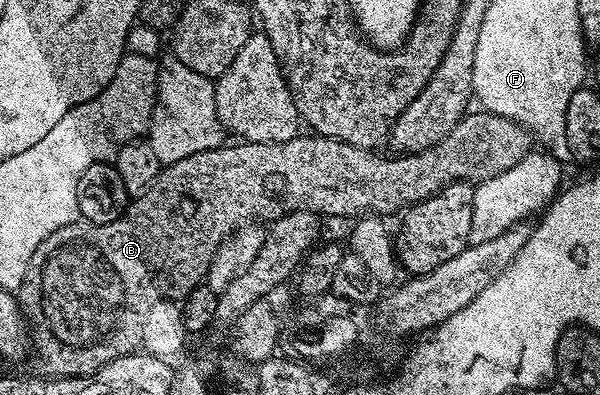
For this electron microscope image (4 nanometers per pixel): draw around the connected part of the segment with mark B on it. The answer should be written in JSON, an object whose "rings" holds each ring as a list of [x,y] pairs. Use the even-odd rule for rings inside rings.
{"rings":[[[471,111],[462,117],[453,127],[453,131],[449,131],[449,135],[445,135],[445,139],[441,139],[441,143],[423,149],[420,153],[395,155],[399,157],[393,158],[392,161],[387,157],[378,157],[378,152],[359,149],[356,145],[347,145],[343,141],[334,141],[331,137],[320,137],[318,135],[310,135],[311,137],[297,135],[288,141],[248,140],[246,143],[235,143],[239,145],[224,143],[218,149],[203,150],[199,154],[189,155],[188,158],[181,159],[180,162],[160,168],[159,178],[140,197],[134,198],[124,209],[123,214],[117,219],[113,219],[113,223],[98,225],[80,219],[53,231],[37,247],[37,251],[33,251],[33,259],[29,259],[29,271],[25,271],[25,279],[19,284],[17,290],[17,300],[23,310],[23,316],[29,322],[29,337],[33,342],[33,353],[39,356],[39,361],[43,364],[42,372],[52,377],[88,377],[101,367],[113,363],[113,359],[136,352],[143,343],[145,318],[149,316],[150,309],[156,303],[162,301],[182,302],[194,288],[204,284],[209,267],[213,263],[213,255],[217,255],[217,247],[225,238],[230,237],[240,225],[250,222],[252,219],[259,219],[255,217],[263,216],[267,217],[266,219],[274,219],[283,216],[288,208],[286,199],[283,197],[267,198],[267,188],[270,187],[271,181],[276,181],[279,185],[291,185],[291,201],[295,204],[292,206],[306,207],[319,215],[328,213],[331,217],[358,219],[364,215],[386,215],[385,213],[395,212],[398,214],[400,211],[416,205],[418,201],[424,201],[435,193],[440,193],[446,185],[452,185],[455,181],[478,183],[485,179],[493,179],[493,175],[501,175],[501,171],[509,171],[509,167],[521,163],[521,159],[525,159],[525,155],[532,152],[532,133],[521,123],[486,111],[478,112]]]}

